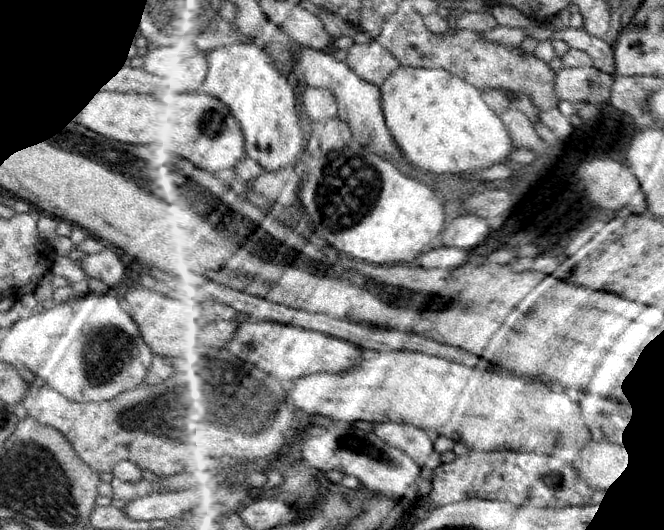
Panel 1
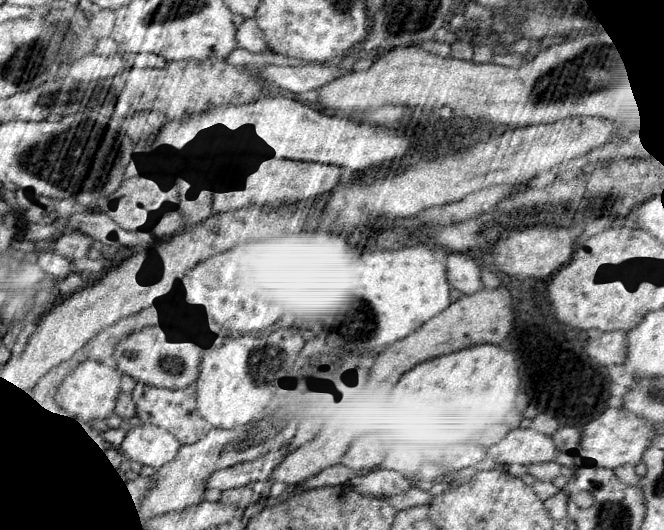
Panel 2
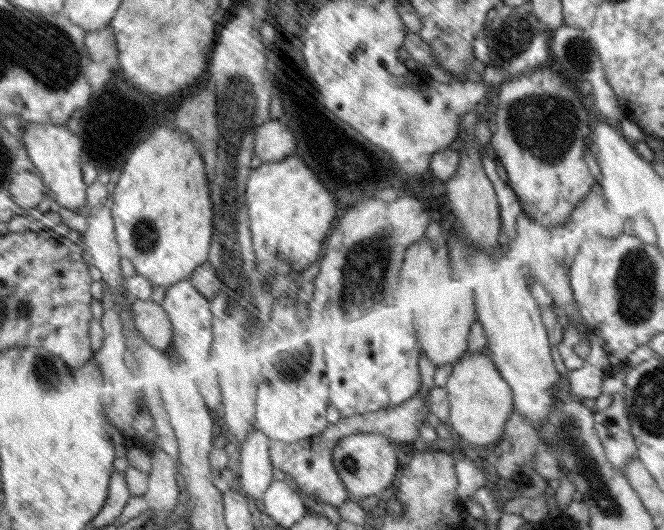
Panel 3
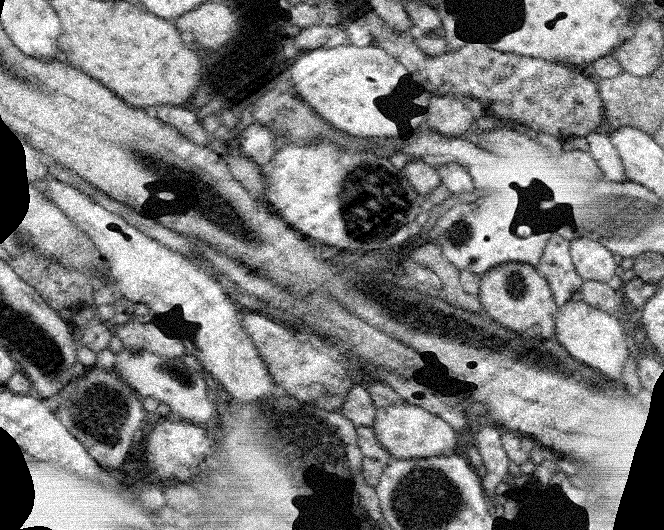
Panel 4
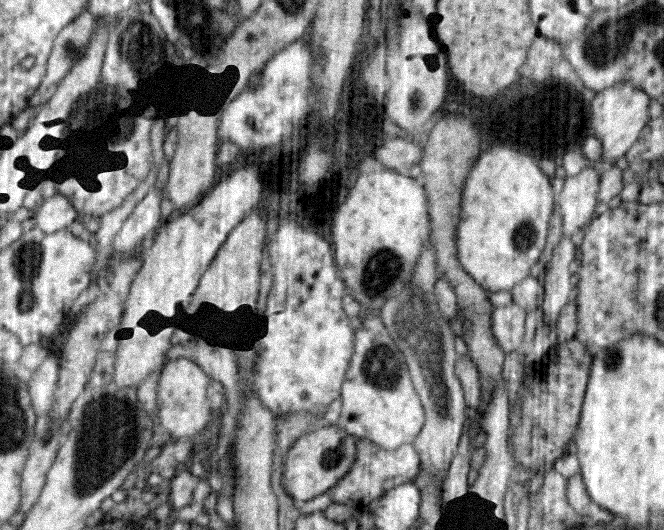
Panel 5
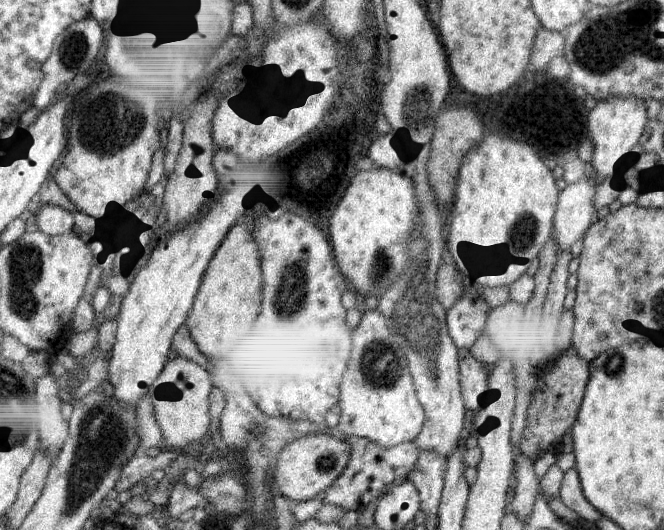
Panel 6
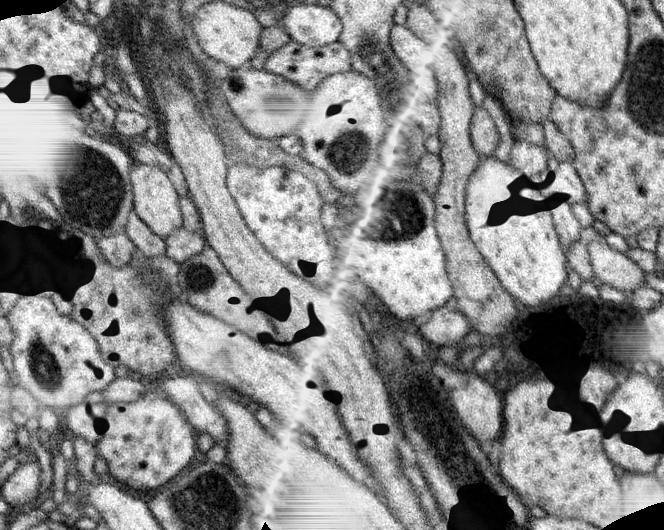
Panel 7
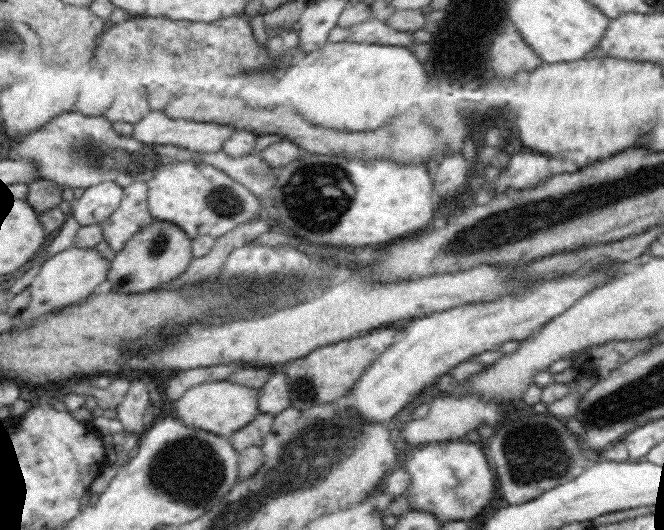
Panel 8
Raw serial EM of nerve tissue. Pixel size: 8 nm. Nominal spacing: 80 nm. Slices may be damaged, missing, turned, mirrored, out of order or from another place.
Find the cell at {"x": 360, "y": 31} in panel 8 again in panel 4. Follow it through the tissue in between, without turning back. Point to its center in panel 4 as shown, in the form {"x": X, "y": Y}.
{"x": 320, "y": 37}

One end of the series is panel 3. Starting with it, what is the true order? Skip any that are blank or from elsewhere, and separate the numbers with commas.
3, 6, 5, 2, 7, 8, 4, 1

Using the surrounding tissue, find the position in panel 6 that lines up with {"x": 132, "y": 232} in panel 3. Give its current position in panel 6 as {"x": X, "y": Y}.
{"x": 534, "y": 221}

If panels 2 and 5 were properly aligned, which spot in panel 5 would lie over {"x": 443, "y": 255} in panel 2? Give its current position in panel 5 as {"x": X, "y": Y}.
{"x": 378, "y": 163}

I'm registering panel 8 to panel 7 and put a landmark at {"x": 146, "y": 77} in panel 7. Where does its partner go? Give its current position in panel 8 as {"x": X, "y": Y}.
{"x": 87, "y": 368}

